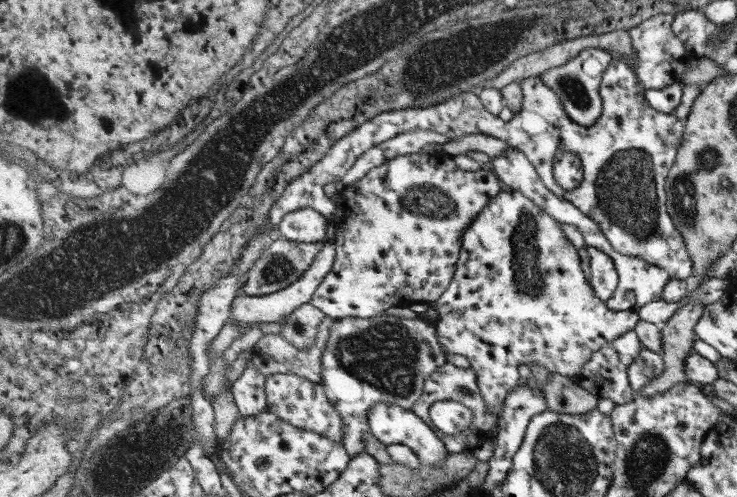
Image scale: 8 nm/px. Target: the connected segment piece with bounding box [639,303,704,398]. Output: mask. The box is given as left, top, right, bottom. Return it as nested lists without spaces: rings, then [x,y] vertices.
[[[685,303],[667,322],[662,325],[663,335],[663,362],[665,364],[665,373],[659,375],[659,379],[655,379],[649,387],[645,387],[643,391],[639,391],[639,395],[647,396],[659,396],[659,394],[665,394],[667,390],[673,390],[677,388],[681,383],[688,382],[688,356],[695,351],[696,344],[696,326],[700,321],[700,318],[704,316],[704,304],[701,303]]]

